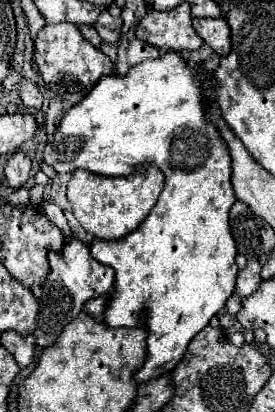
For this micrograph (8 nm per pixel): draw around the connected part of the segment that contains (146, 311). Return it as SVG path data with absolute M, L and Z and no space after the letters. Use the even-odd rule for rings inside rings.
M166 52L162 54L160 58L156 60L144 60L142 64L136 64L132 70L128 70L126 76L106 76L106 78L100 78L98 84L92 88L92 92L78 104L74 104L60 120L60 124L56 126L56 132L52 136L52 140L44 146L44 152L42 152L42 160L52 166L56 172L60 174L72 174L76 170L88 170L92 174L100 174L100 176L124 176L128 175L135 169L136 166L144 163L152 162L156 164L162 172L164 172L164 178L166 178L166 184L162 188L162 194L156 202L156 206L150 210L148 218L134 230L130 232L128 236L120 238L120 240L100 240L96 238L90 246L92 250L92 256L104 264L104 266L110 266L114 268L116 272L116 282L114 282L114 292L110 294L108 298L108 304L106 304L106 310L104 310L104 318L102 322L108 326L108 328L136 328L140 326L140 320L142 324L146 326L148 330L148 338L146 338L146 360L142 364L140 370L134 372L134 380L138 384L142 382L150 382L158 376L162 376L162 372L170 372L174 370L174 366L182 360L182 356L186 354L186 348L190 344L190 340L202 330L208 326L210 318L216 316L226 300L232 296L234 292L234 286L236 286L236 274L238 274L238 266L236 266L236 244L232 240L232 234L230 234L230 224L228 224L228 212L232 208L232 204L236 202L236 196L234 196L234 190L232 190L232 184L230 184L230 152L226 148L226 144L222 142L218 130L214 124L208 124L206 122L206 116L204 116L204 94L210 92L208 88L208 74L198 66L198 64L190 64L188 60L184 60L178 52Z

